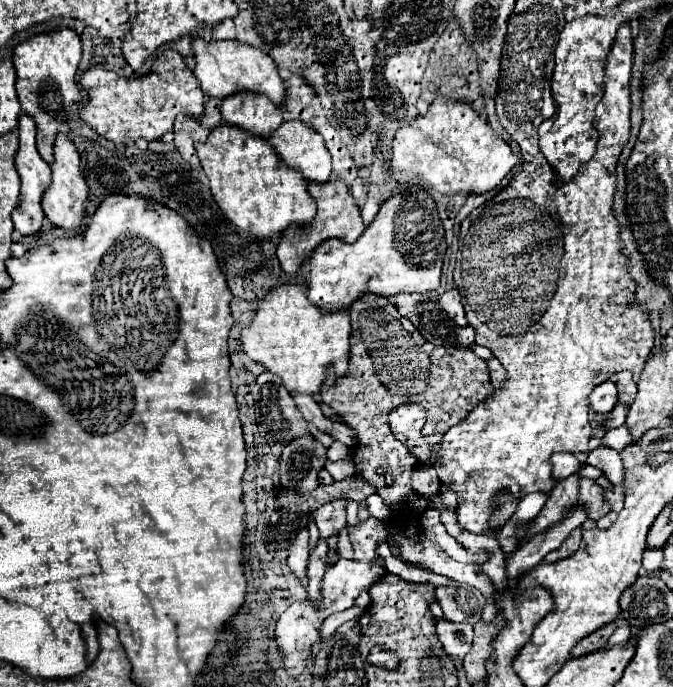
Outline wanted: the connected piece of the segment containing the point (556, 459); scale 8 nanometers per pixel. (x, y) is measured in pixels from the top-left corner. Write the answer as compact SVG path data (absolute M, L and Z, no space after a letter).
M555 453L551 455L551 471L553 471L553 483L559 483L561 479L573 475L581 461L571 453Z

